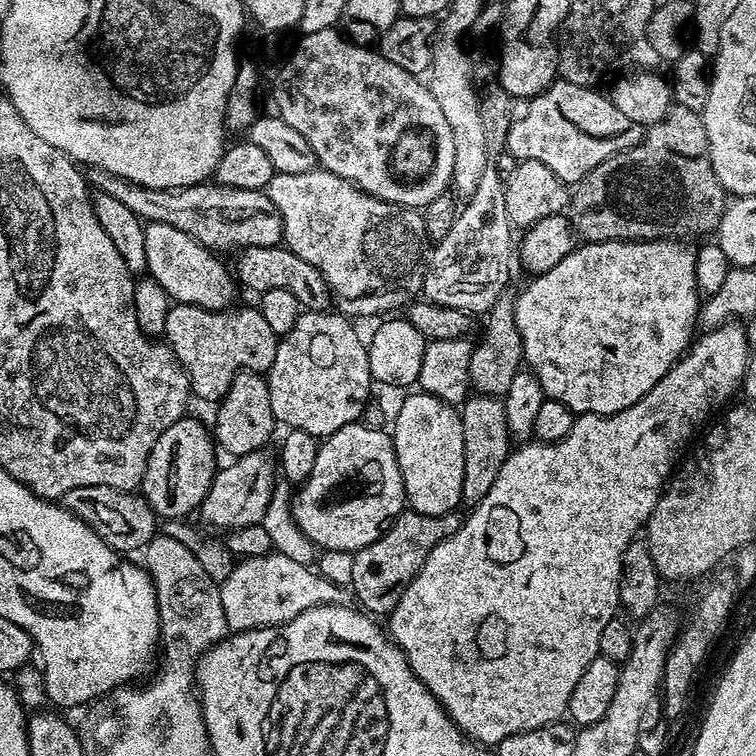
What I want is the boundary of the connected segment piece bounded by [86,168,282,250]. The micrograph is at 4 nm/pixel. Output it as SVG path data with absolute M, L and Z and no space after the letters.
M100 168L91 169L86 178L97 191L110 194L112 198L129 207L140 219L151 223L172 225L175 229L190 234L191 237L210 250L220 250L216 248L236 248L235 250L275 248L282 240L280 215L274 206L274 202L268 197L267 191L264 190L259 192L238 190L237 188L226 188L224 185L215 182L205 182L182 189L144 188L102 171Z

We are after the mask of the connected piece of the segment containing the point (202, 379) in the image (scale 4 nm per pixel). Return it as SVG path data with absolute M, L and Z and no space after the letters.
M173 303L164 316L163 335L188 376L190 392L200 400L219 402L241 372L267 373L274 362L278 338L259 307L233 310L200 308L196 304Z

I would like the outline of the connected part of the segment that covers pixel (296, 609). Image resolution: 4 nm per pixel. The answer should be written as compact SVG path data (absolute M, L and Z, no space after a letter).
M280 552L269 553L262 563L262 569L256 571L250 562L237 563L219 585L228 629L233 633L244 632L246 629L277 627L319 604L349 603L350 594L345 587L329 577L326 578L330 581L320 578L313 573L311 567L298 564Z

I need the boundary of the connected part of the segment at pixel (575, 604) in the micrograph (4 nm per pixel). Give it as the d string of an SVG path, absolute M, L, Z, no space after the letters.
M729 322L720 325L719 328L705 331L705 336L701 340L699 337L679 361L673 364L670 371L641 400L634 402L634 406L615 412L613 416L585 412L573 419L570 434L566 434L566 438L562 438L558 443L528 442L520 446L517 452L515 449L502 466L498 478L494 478L490 494L486 494L486 498L469 511L472 513L469 514L468 520L466 516L457 532L453 532L433 550L422 570L414 578L414 582L410 582L410 586L404 591L396 609L387 617L387 631L395 644L404 651L412 673L440 701L449 718L469 740L475 740L481 746L498 746L511 736L519 736L522 732L533 732L536 728L546 728L557 723L567 713L570 694L574 694L574 686L578 686L582 670L586 670L586 666L590 666L590 662L599 653L602 630L611 619L618 616L620 567L624 548L631 540L637 539L639 532L636 531L639 528L641 531L647 525L654 506L660 501L662 489L673 475L680 447L696 431L699 433L709 423L708 415L715 408L723 409L729 403L727 400L735 394L739 384L741 387L744 371L748 369L750 349L747 334L736 324L739 323Z

